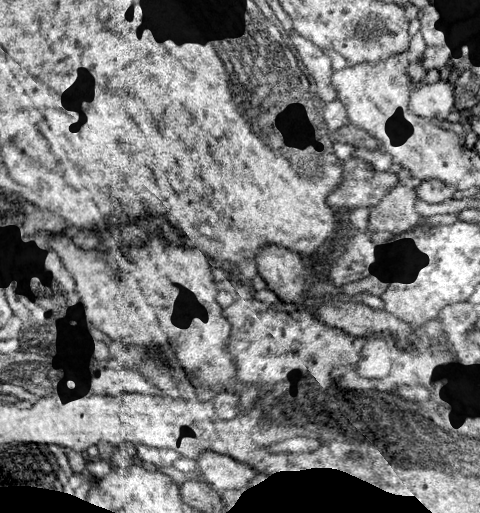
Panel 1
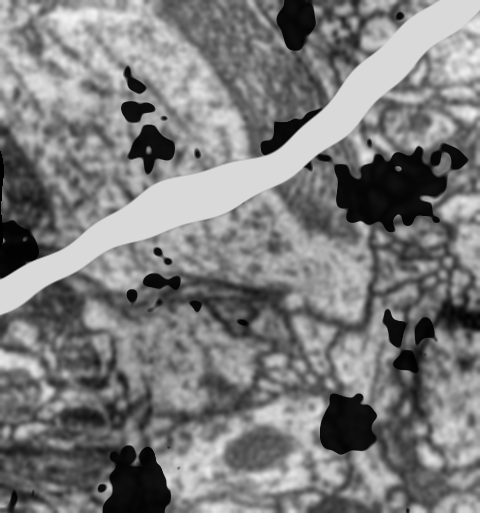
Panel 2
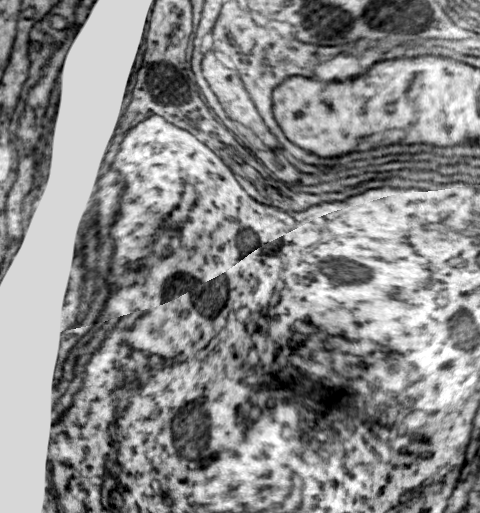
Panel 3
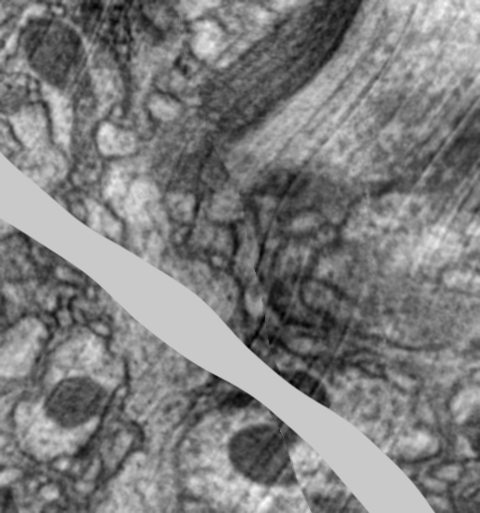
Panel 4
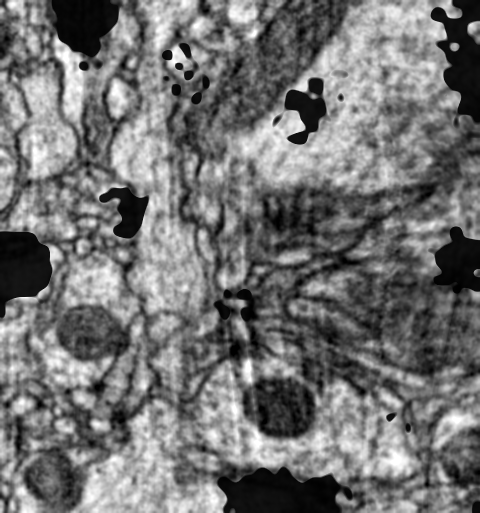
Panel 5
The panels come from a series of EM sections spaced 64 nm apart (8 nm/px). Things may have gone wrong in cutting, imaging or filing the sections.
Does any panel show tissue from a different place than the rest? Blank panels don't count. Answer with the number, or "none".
3

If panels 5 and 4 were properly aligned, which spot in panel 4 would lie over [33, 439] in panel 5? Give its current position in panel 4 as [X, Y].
[21, 506]

